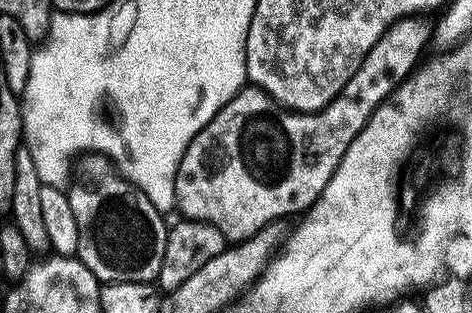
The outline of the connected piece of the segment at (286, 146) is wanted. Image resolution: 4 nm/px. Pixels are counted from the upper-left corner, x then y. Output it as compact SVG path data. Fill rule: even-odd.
M422 19L399 20L385 32L365 54L365 62L345 82L345 86L319 112L293 112L280 110L267 93L254 86L245 86L215 115L189 142L179 163L175 179L175 202L178 211L188 220L203 220L206 224L217 226L229 242L248 240L257 230L274 220L291 218L294 212L306 213L307 209L325 190L333 170L345 158L349 142L361 134L377 106L390 97L396 87L410 77L416 69L423 46L432 39L430 27L422 24Z

